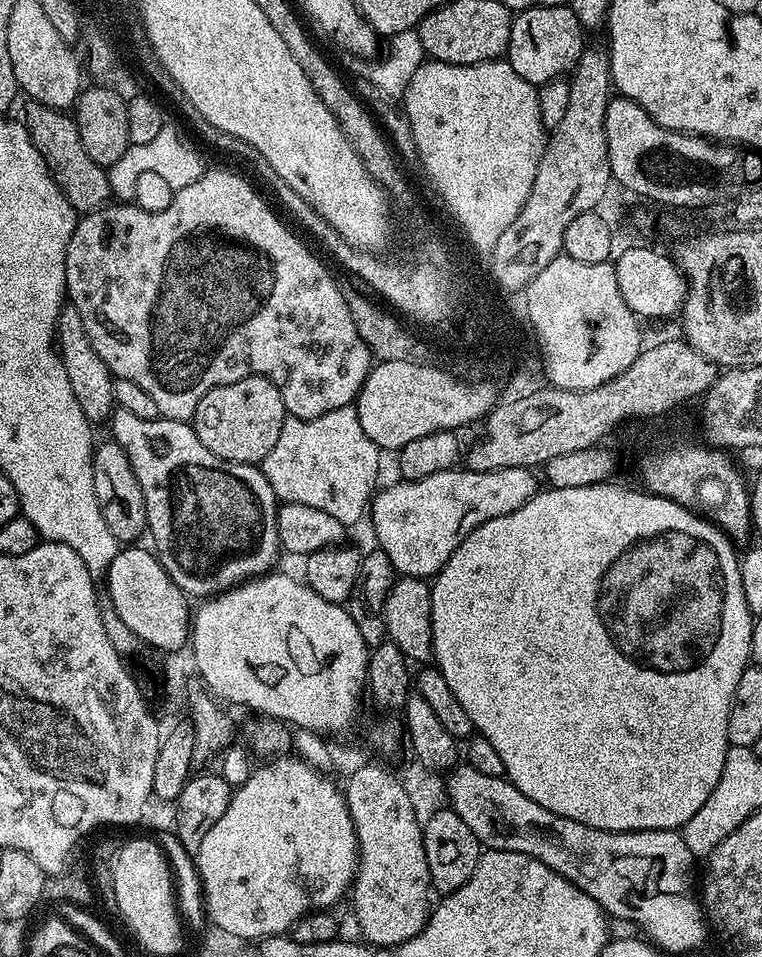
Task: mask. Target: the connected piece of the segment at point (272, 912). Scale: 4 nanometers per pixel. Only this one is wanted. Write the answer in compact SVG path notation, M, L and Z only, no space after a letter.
M281 754L269 759L265 768L249 771L244 784L239 785L233 791L230 798L230 806L226 806L226 814L214 822L214 826L202 838L202 846L194 853L196 870L200 873L200 886L204 890L204 910L207 919L213 925L229 934L236 934L239 938L248 940L263 940L264 937L280 938L287 933L292 925L297 924L303 916L307 916L317 910L331 909L331 904L336 904L345 898L346 893L353 887L357 868L357 842L354 822L351 820L350 810L347 808L345 793L341 785L336 785L323 771L312 768L304 760L295 754Z

